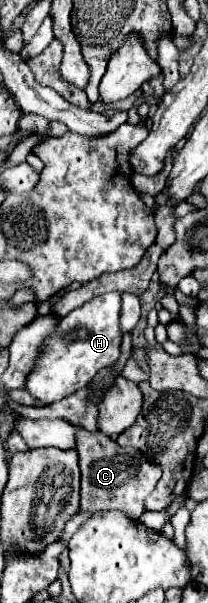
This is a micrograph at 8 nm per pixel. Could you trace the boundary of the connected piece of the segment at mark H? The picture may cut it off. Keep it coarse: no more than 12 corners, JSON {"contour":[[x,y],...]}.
{"contour":[[120,293],[84,303],[42,341],[26,377],[40,405],[120,357]]}

